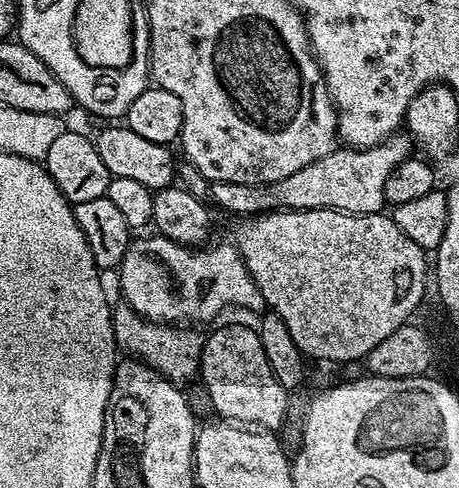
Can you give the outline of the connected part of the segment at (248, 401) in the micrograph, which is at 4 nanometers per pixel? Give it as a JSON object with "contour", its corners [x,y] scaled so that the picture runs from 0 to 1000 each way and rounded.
{"contour":[[[492,664],[451,686],[440,699],[440,742],[436,779],[449,785],[449,811],[458,828],[477,844],[492,865],[516,865],[527,873],[560,873],[571,881],[606,881],[623,852],[627,797],[601,783],[601,766],[593,766],[593,750],[584,750],[584,734],[575,734],[575,709],[566,709],[566,693],[551,670],[536,664]]]}

